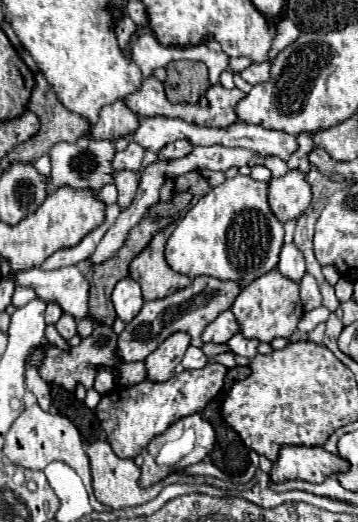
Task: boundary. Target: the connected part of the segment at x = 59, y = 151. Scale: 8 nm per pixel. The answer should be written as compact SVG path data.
M89 132L83 134L73 144L55 144L49 152L51 158L51 186L71 186L75 190L91 190L97 194L105 184L113 184L113 154L115 142L113 140L95 140Z

